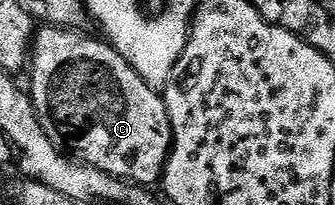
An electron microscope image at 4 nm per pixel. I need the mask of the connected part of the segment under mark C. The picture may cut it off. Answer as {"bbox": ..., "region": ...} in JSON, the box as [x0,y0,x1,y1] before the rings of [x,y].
{"bbox":[28,26,174,185],"region":[[[43,26],[41,30],[35,34],[32,40],[32,64],[28,69],[30,75],[30,87],[28,86],[28,94],[30,102],[34,105],[34,112],[40,121],[40,125],[44,129],[44,133],[51,141],[56,144],[65,154],[73,157],[77,162],[85,163],[88,167],[95,167],[104,173],[108,173],[112,177],[129,181],[135,185],[151,185],[157,184],[164,174],[166,162],[170,157],[170,151],[174,142],[174,130],[170,127],[170,118],[166,112],[166,101],[161,94],[158,95],[145,83],[147,81],[141,74],[134,71],[132,65],[122,59],[117,49],[112,47],[110,43],[103,41],[101,38],[89,39],[89,34],[75,33],[72,31],[63,31],[60,27]]]}

